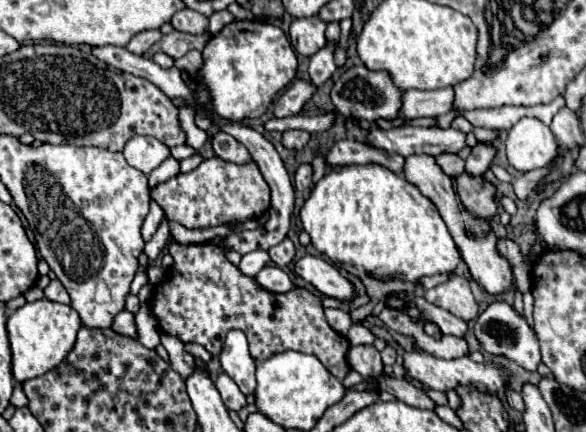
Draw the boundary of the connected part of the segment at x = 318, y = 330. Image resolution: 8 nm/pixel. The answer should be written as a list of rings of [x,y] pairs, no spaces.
[[[170,239],[168,253],[174,257],[168,277],[154,285],[150,309],[158,321],[158,329],[178,337],[182,343],[198,343],[208,353],[218,355],[222,351],[226,333],[240,329],[248,337],[250,353],[256,361],[270,359],[282,351],[310,353],[338,379],[344,379],[350,371],[346,363],[348,341],[330,329],[324,317],[322,299],[304,289],[294,287],[288,293],[270,293],[262,289],[256,277],[244,275],[234,263],[230,263],[218,245],[180,245]]]

